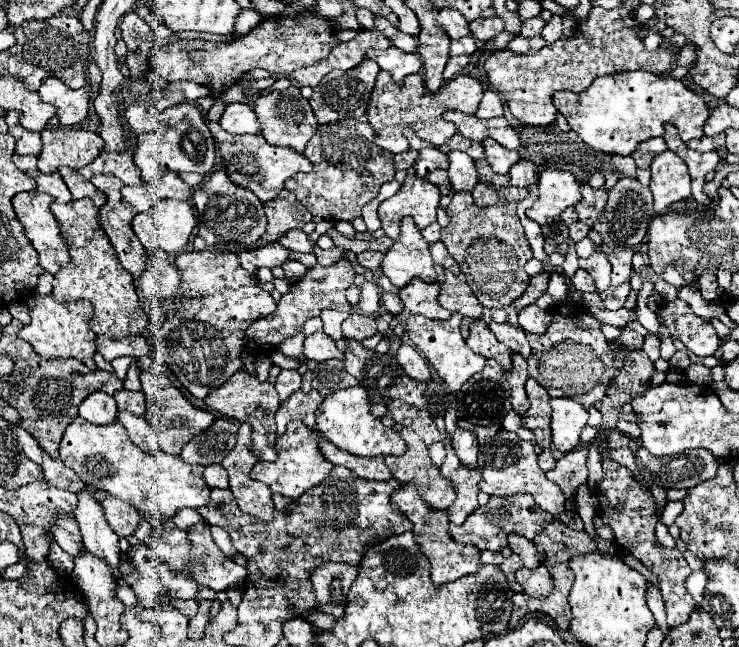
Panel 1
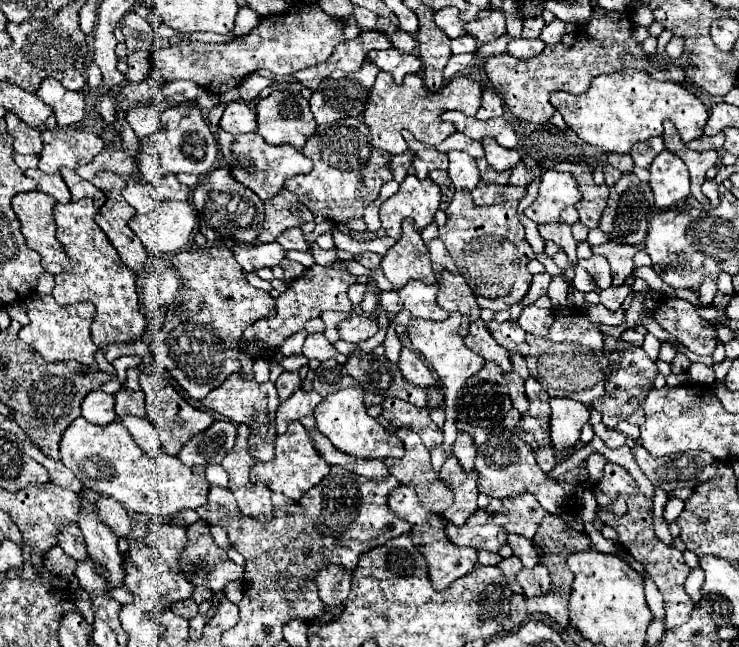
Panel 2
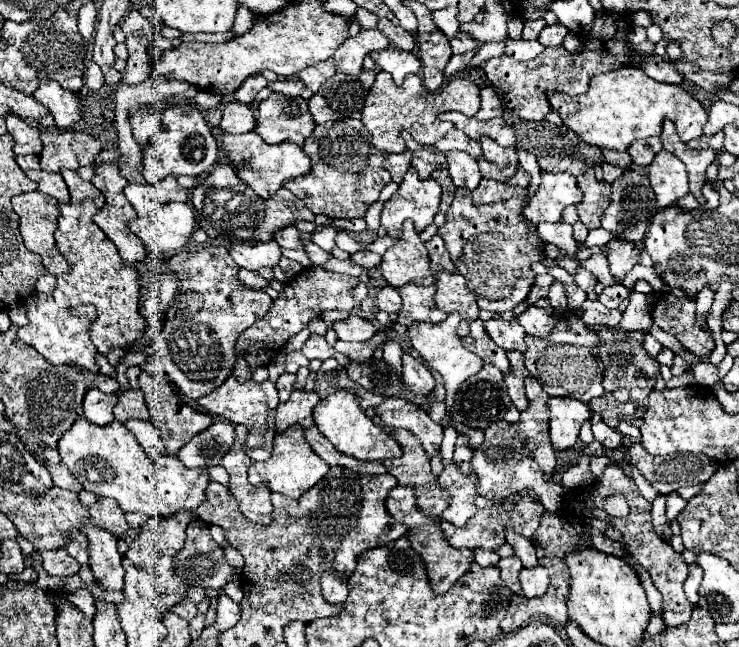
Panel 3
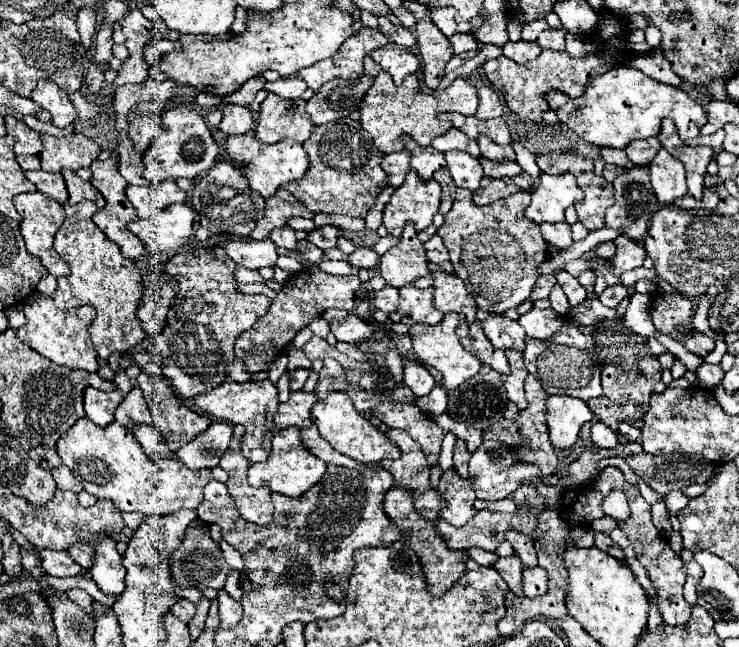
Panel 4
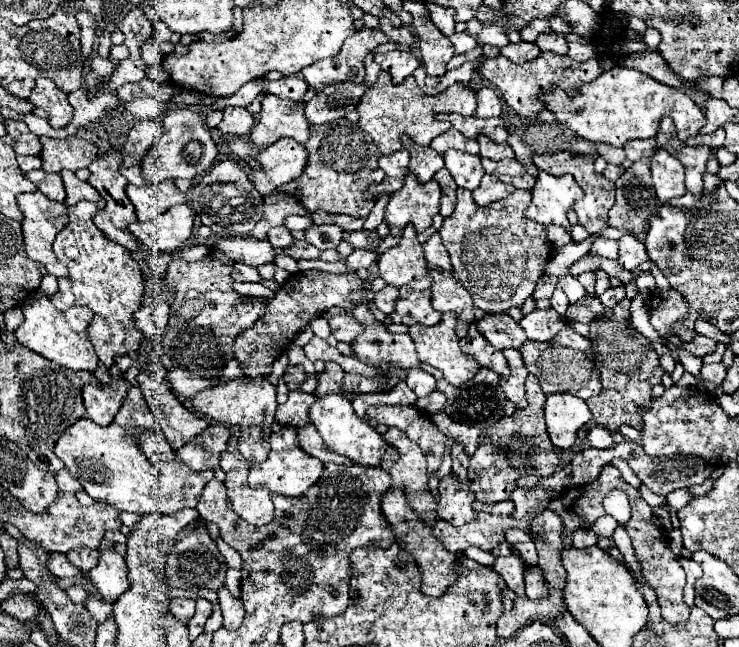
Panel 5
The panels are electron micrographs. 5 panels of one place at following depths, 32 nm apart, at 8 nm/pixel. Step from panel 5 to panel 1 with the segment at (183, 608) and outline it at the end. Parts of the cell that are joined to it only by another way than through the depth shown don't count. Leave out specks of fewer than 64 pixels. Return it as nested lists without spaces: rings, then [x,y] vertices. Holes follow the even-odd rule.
[[[172,600],[170,604],[172,604],[178,612],[182,612],[186,618],[196,616],[196,612],[198,612],[198,602],[196,602],[196,600]]]

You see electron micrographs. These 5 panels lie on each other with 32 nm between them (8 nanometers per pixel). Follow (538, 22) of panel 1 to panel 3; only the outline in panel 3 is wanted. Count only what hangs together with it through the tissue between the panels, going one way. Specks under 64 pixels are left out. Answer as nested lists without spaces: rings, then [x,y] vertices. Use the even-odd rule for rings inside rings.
[[[538,18],[538,20],[526,20],[526,22],[524,22],[522,38],[524,38],[524,40],[536,40],[538,34],[542,32],[542,28],[546,28],[544,18]]]

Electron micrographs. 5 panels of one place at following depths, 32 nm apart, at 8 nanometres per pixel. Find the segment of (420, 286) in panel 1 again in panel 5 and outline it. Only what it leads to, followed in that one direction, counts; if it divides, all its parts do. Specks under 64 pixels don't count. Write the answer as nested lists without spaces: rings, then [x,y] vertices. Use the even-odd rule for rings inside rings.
[[[408,286],[400,288],[400,296],[396,300],[396,312],[402,316],[402,322],[406,326],[414,326],[414,324],[424,324],[424,326],[432,326],[436,322],[440,322],[440,312],[436,312],[430,304],[432,292],[430,290],[412,290]]]

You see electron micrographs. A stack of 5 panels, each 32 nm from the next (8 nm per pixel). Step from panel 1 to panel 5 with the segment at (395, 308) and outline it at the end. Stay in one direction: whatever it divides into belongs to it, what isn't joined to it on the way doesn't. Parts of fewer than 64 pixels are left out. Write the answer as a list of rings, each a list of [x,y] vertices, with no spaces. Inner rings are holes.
[[[386,286],[376,294],[376,306],[378,310],[382,310],[384,314],[392,314],[394,312],[394,304],[396,304],[396,296],[398,290],[394,286]]]

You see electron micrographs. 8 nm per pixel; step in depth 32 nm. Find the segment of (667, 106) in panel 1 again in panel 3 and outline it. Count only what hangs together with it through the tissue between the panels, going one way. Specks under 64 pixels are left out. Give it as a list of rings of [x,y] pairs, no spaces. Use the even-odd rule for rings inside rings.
[[[624,66],[624,68],[612,70],[608,74],[594,76],[590,80],[588,92],[582,96],[568,96],[564,92],[550,92],[548,98],[550,98],[552,110],[556,110],[558,116],[562,118],[562,122],[570,130],[574,130],[584,142],[598,146],[598,148],[612,148],[612,150],[622,150],[622,152],[628,150],[634,140],[660,136],[664,118],[670,118],[676,124],[676,130],[678,130],[682,142],[690,142],[690,140],[698,138],[702,134],[702,126],[706,124],[706,118],[708,118],[704,106],[698,100],[694,100],[686,90],[682,90],[680,86],[674,86],[674,84],[656,82],[650,76],[646,76],[640,68],[632,68],[632,66]]]

